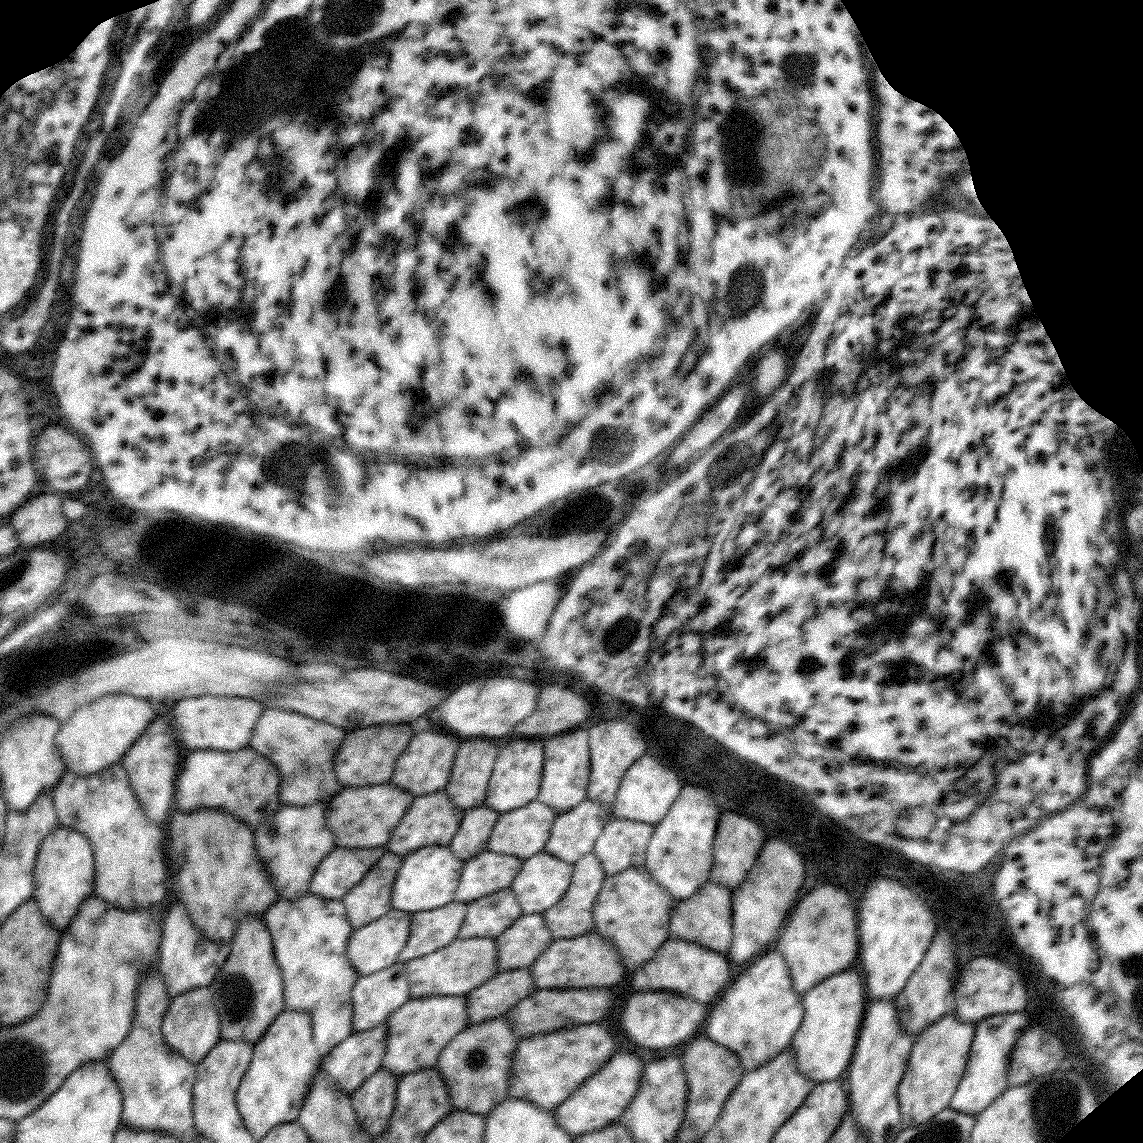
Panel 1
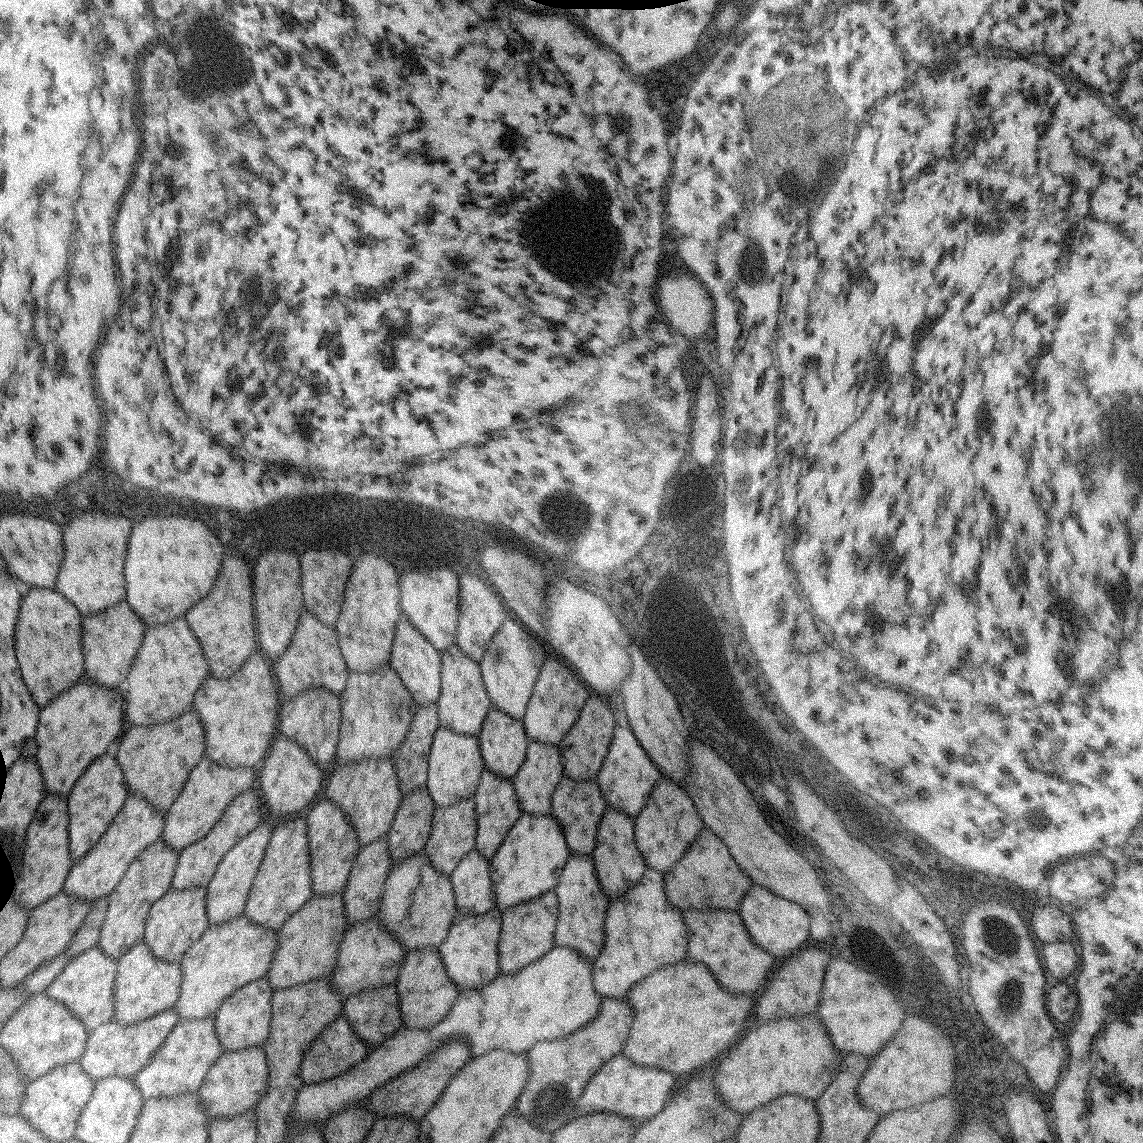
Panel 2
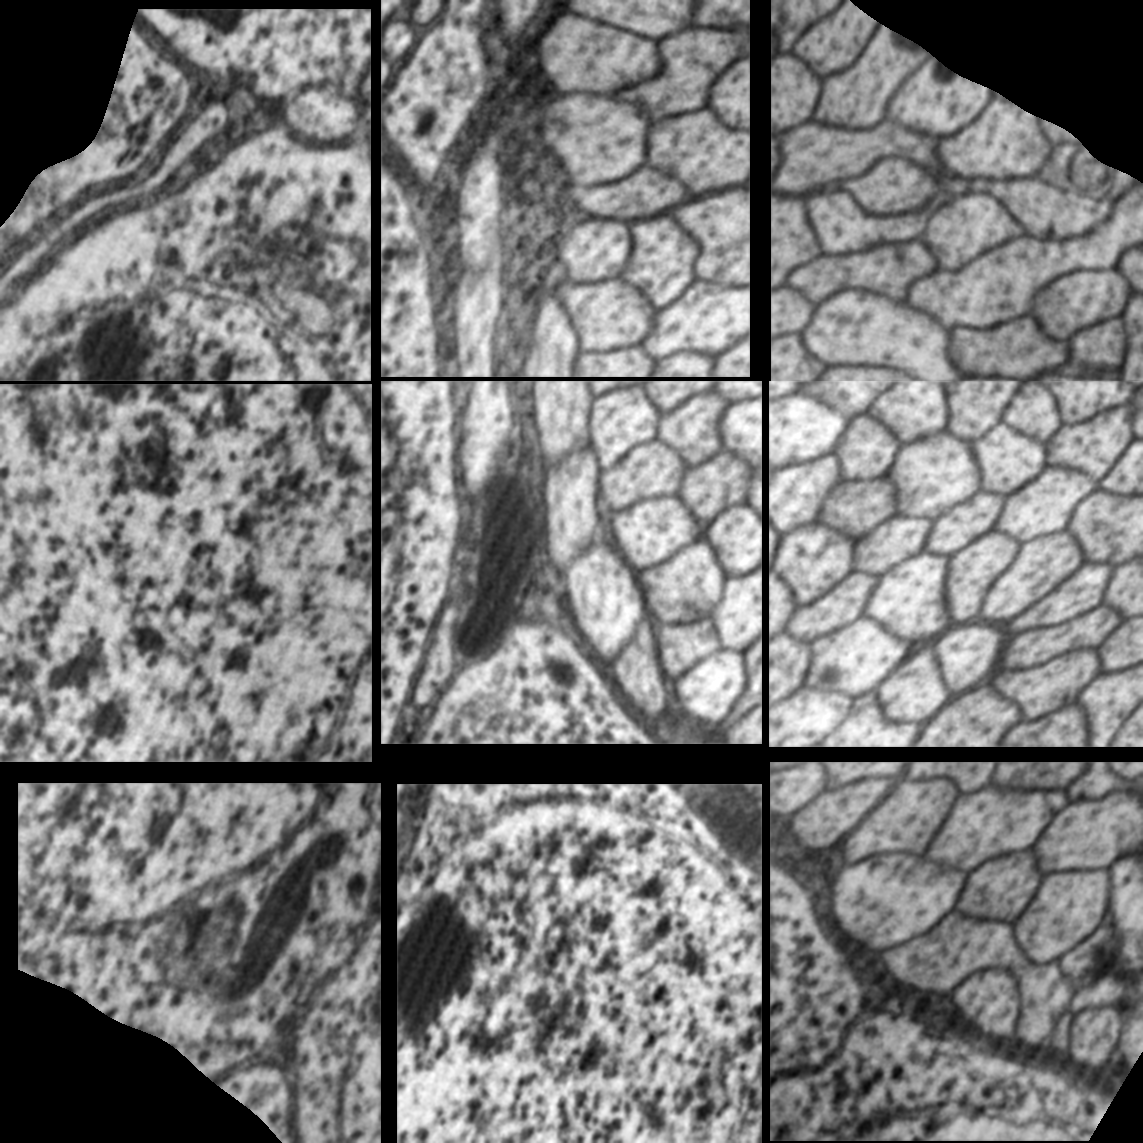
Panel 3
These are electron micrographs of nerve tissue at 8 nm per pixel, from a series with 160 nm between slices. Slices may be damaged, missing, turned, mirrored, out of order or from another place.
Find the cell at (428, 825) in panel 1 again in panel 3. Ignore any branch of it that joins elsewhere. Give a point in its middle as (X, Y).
(689, 427)

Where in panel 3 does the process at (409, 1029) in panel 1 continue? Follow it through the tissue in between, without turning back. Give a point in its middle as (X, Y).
(1009, 456)

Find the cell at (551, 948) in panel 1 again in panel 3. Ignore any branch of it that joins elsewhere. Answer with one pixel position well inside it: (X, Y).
(906, 598)

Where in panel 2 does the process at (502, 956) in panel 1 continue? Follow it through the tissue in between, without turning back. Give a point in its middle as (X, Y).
(412, 827)

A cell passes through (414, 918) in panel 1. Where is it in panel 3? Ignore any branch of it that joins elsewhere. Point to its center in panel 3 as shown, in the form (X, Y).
(866, 446)

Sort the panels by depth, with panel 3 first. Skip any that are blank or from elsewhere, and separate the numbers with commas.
3, 2, 1

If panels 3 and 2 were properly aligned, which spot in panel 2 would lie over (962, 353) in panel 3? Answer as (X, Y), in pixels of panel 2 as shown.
(469, 1032)

